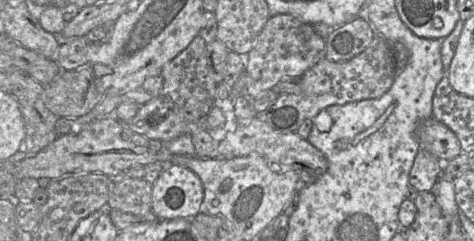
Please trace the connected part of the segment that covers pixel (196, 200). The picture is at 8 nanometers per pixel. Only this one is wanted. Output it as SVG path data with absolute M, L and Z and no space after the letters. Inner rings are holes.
M172 165L152 184L152 212L162 220L191 219L200 212L204 188L190 169Z

